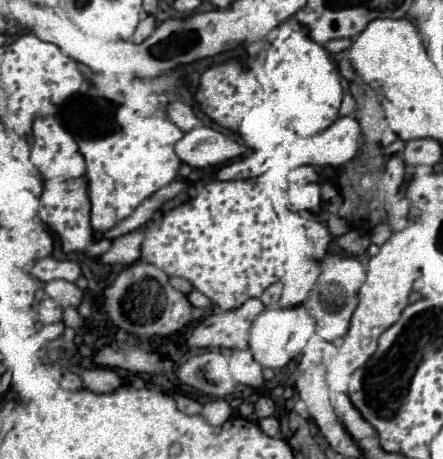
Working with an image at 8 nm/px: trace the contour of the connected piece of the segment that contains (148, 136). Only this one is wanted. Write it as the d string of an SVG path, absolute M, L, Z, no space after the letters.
M150 116L134 126L132 132L114 132L108 138L80 142L80 152L86 158L88 192L92 202L92 228L106 232L114 224L128 218L136 206L150 198L156 190L178 178L182 162L174 152L174 144L184 132L166 116Z

